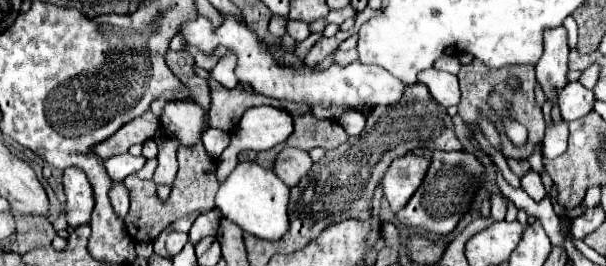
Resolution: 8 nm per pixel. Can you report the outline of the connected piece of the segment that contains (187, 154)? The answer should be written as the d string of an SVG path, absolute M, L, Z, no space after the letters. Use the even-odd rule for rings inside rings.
M197 142L195 146L179 144L177 160L179 160L179 178L175 178L175 186L167 202L161 202L158 198L152 180L141 180L136 174L125 178L125 186L130 193L129 214L127 214L125 226L133 240L155 240L169 222L187 218L193 212L205 214L215 208L215 194L219 190L217 160L207 154L207 150L203 148L203 142ZM209 186L211 186L211 192L209 192Z

